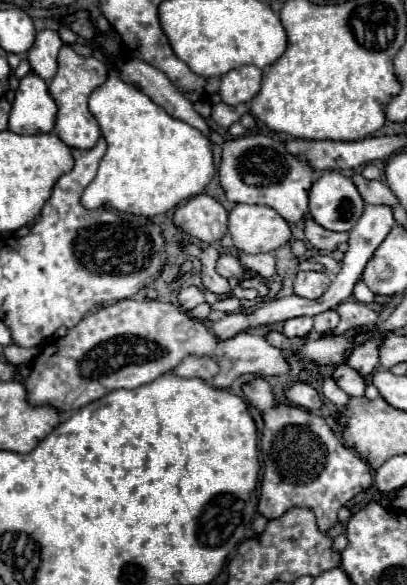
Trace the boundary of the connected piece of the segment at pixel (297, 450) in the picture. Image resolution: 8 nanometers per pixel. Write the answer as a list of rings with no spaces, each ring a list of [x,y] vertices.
[[[255,378],[243,384],[243,394],[263,416],[261,454],[263,454],[263,480],[259,496],[259,512],[265,518],[279,518],[293,506],[311,508],[317,516],[319,530],[331,530],[339,520],[337,512],[361,490],[367,490],[373,482],[371,466],[349,450],[327,422],[299,406],[279,404],[271,392],[271,386],[263,378]]]

